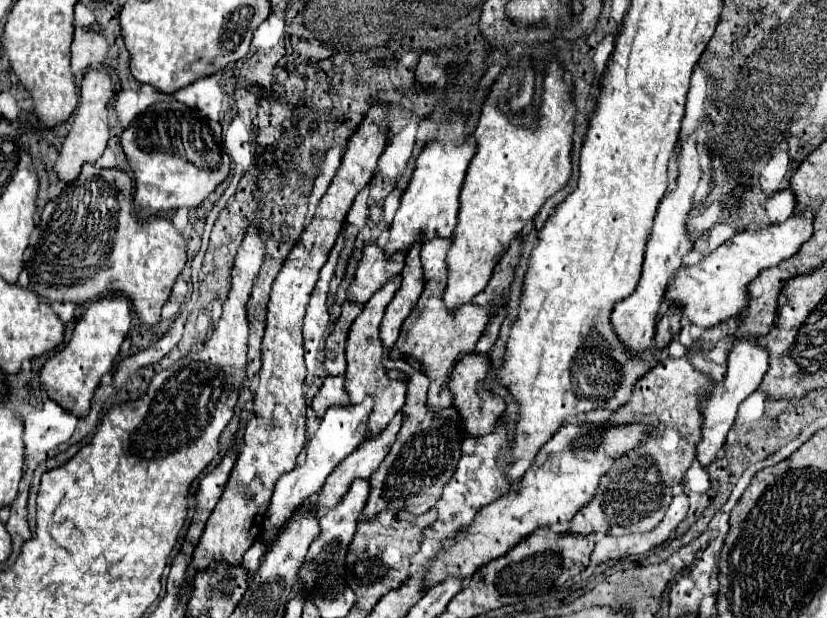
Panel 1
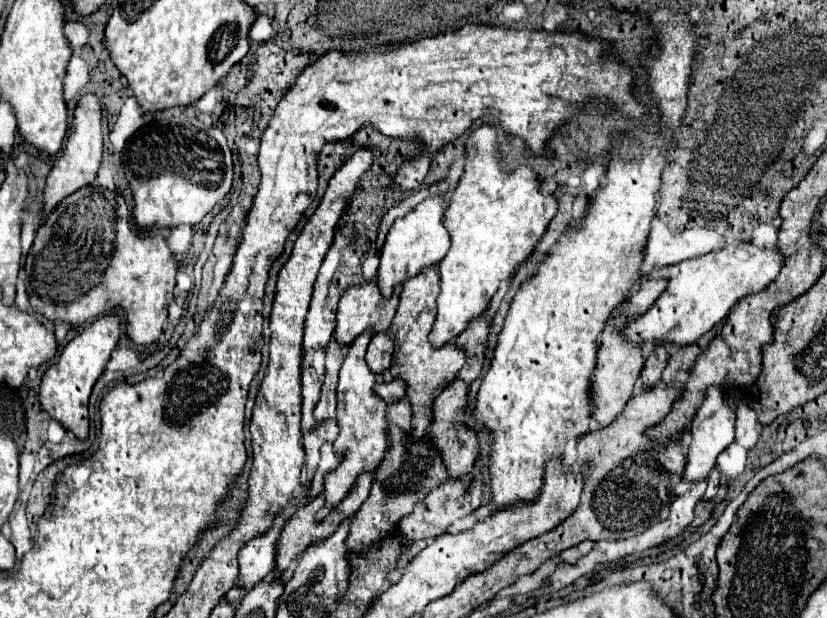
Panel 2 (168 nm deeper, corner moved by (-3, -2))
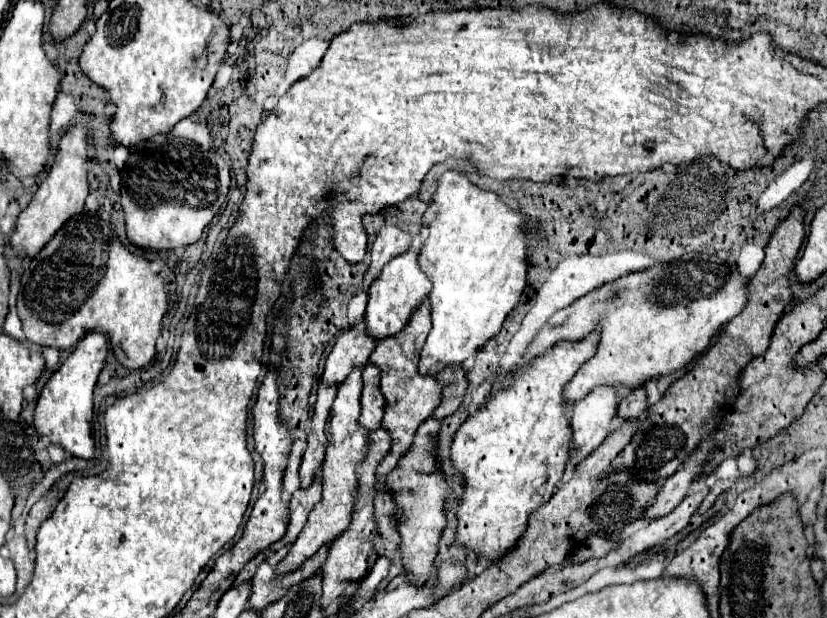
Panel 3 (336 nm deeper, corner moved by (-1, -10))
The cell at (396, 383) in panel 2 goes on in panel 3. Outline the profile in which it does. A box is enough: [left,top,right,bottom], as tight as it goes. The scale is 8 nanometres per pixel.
[358,364,384,430]

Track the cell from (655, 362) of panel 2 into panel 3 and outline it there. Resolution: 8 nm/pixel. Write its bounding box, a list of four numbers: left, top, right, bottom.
[618,388,648,420]

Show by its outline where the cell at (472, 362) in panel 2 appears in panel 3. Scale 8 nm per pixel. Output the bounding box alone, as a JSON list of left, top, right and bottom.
[434,368,468,420]

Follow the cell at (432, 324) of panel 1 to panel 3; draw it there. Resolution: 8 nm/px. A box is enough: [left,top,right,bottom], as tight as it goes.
[368,300,442,486]

